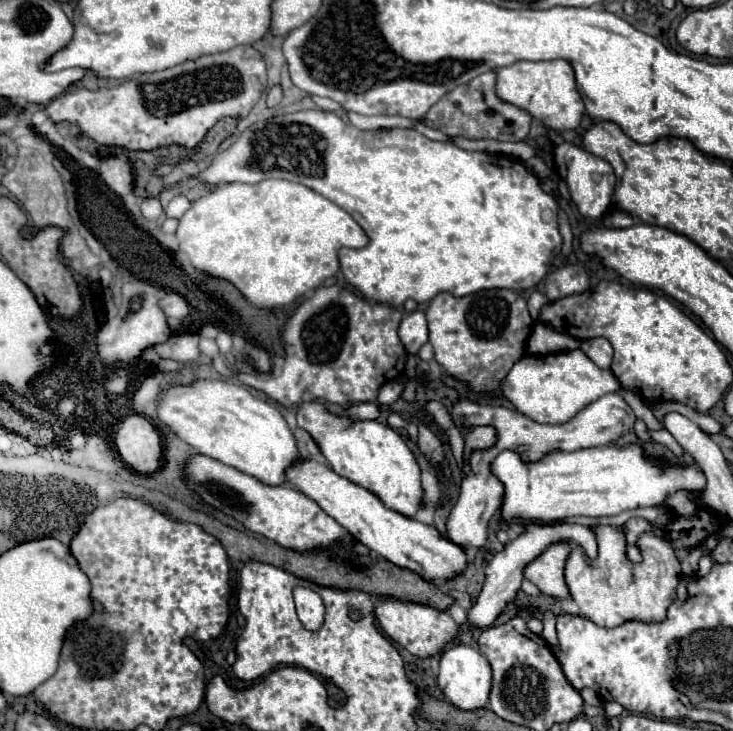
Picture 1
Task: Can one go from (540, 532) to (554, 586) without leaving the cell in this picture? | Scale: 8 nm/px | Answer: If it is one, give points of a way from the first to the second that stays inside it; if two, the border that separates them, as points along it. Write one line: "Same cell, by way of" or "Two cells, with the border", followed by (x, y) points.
Two cells, with the border (524, 580), (525, 567), (533, 559), (537, 559), (541, 553), (544, 553), (547, 547), (555, 543), (564, 542), (572, 543), (573, 545)

